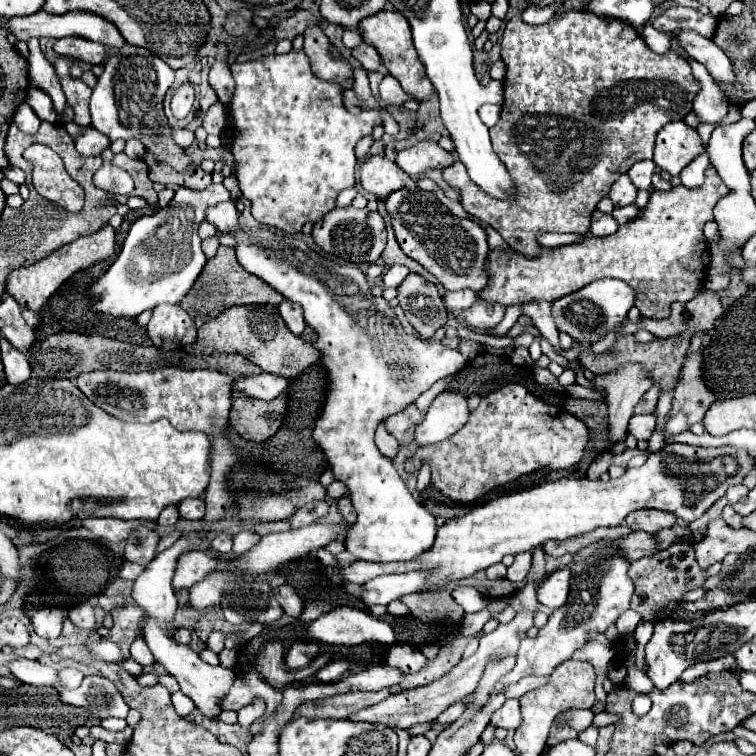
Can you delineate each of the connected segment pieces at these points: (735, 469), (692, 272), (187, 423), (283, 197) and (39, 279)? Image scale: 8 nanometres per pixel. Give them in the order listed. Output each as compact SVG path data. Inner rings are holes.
M674 442L666 444L660 452L650 454L640 468L628 468L624 476L616 480L602 482L588 478L560 478L530 490L494 498L484 506L470 510L462 518L448 520L444 526L440 526L434 546L416 560L391 563L358 560L346 568L324 568L324 572L334 584L364 584L384 574L438 568L438 572L428 582L428 590L434 590L434 586L444 586L448 582L468 578L474 572L500 562L506 554L534 550L546 540L574 538L598 526L620 526L626 514L632 510L656 508L692 522L700 518L718 498L722 498L730 484L740 484L750 466L752 458L734 446L704 448Z
M710 166L704 174L704 184L698 188L686 188L686 186L676 186L670 188L668 192L654 190L646 208L642 208L642 216L622 224L616 234L604 236L604 238L584 238L582 242L570 244L570 246L560 246L554 250L544 248L540 256L536 258L526 258L518 252L490 252L488 256L488 284L486 288L478 294L486 302L496 302L502 306L510 304L524 304L530 300L558 300L570 292L580 290L582 286L600 280L600 278L622 278L626 280L634 290L636 290L636 306L640 308L642 316L646 318L668 318L670 316L670 304L672 302L688 302L692 300L704 286L706 280L706 270L702 262L702 254L708 248L708 240L702 234L702 228L706 222L714 220L712 210L716 202L728 194L728 186L724 186L722 178L716 174L716 168Z
M160 368L152 372L88 372L76 378L76 386L102 410L126 422L156 422L168 418L176 430L202 430L210 434L210 414L218 426L228 422L232 376L218 370Z
M292 48L286 54L268 54L244 64L232 64L230 70L236 88L228 106L228 120L232 122L232 154L240 190L252 202L252 216L260 224L298 234L304 222L316 222L334 208L340 190L356 184L354 146L364 136L370 136L374 126L384 124L382 112L362 110L360 114L350 114L342 102L346 86L318 78L304 50Z
M104 226L104 230L98 230L94 234L88 234L88 236L82 236L58 250L54 250L50 256L42 258L40 262L32 264L32 266L26 266L26 268L18 268L14 272L8 274L8 280L6 280L6 290L8 294L12 294L18 304L22 308L30 308L34 312L38 312L46 302L48 298L70 278L74 276L78 270L86 270L90 268L92 264L100 262L100 260L106 260L108 256L114 254L116 250L116 238L114 238L114 228L112 226Z

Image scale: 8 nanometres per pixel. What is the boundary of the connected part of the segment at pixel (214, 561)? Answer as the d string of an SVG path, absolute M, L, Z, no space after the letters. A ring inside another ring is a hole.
M194 550L194 552L182 554L178 558L178 566L176 566L172 586L174 586L174 590L190 588L192 584L200 582L202 578L206 578L216 568L218 568L218 558L210 556L204 550Z

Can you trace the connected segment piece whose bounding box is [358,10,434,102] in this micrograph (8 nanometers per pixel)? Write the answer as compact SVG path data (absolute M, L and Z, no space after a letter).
M382 10L382 12L374 14L374 16L364 18L358 28L362 32L364 42L372 44L378 50L386 70L400 82L404 92L410 94L418 102L430 100L430 96L434 92L434 86L430 84L430 80L424 74L424 66L418 60L418 54L414 50L414 42L412 42L412 34L410 34L410 24L404 20L404 16L400 12L394 12L394 10Z

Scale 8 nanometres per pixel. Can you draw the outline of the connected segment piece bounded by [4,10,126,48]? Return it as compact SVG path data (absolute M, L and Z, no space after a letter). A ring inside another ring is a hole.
M42 10L30 16L20 16L20 18L4 18L4 28L14 34L18 40L28 40L32 36L40 38L40 36L52 36L52 38L64 38L70 34L78 34L84 36L88 40L94 42L102 42L110 48L122 48L126 42L122 38L122 34L116 30L116 26L112 26L110 22L106 22L104 18L90 14L90 12L70 12L70 14L62 14L62 16L52 16L52 14L44 14Z

